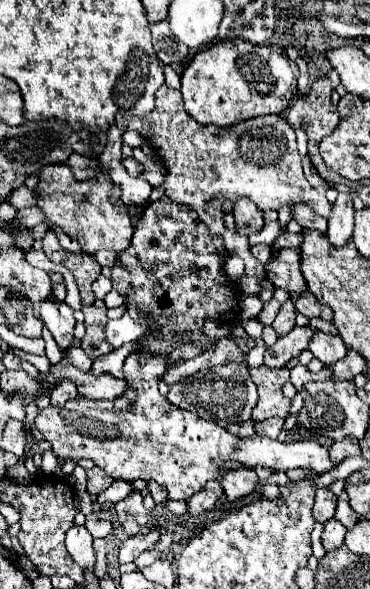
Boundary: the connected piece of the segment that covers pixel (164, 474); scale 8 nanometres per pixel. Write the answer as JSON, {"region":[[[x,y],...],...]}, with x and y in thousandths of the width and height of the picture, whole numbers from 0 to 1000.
{"region":[[[403,593],[354,599],[332,621],[335,642],[349,647],[332,674],[311,681],[246,681],[214,671],[170,691],[132,688],[100,698],[95,725],[111,742],[138,752],[138,766],[154,779],[251,779],[311,813],[414,813],[457,834],[457,847],[468,851],[505,851],[543,834],[559,817],[586,815],[603,783],[641,783],[668,793],[711,789],[743,800],[841,793],[851,803],[878,803],[900,793],[884,762],[857,749],[765,752],[711,739],[630,742],[630,735],[586,718],[468,691],[468,684],[424,664],[430,637],[441,637],[446,626],[446,603],[414,603]]]}

